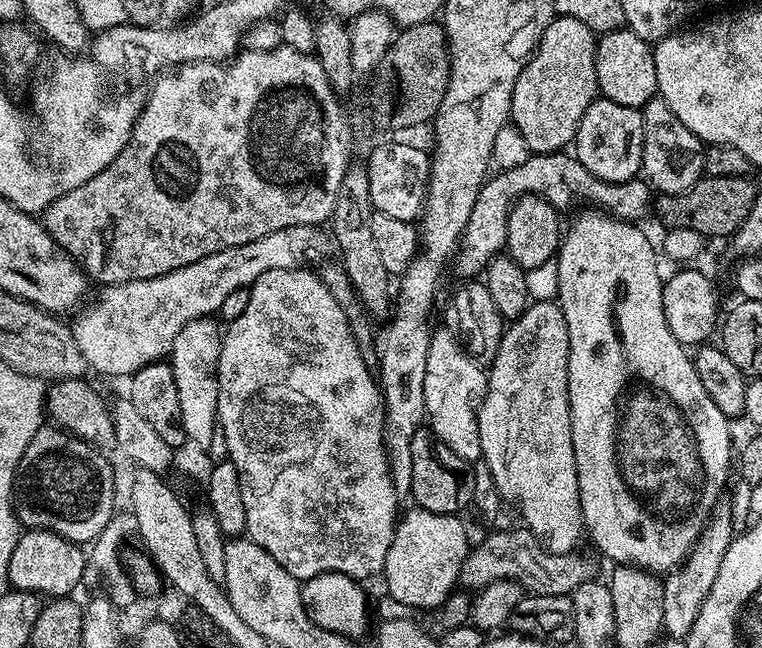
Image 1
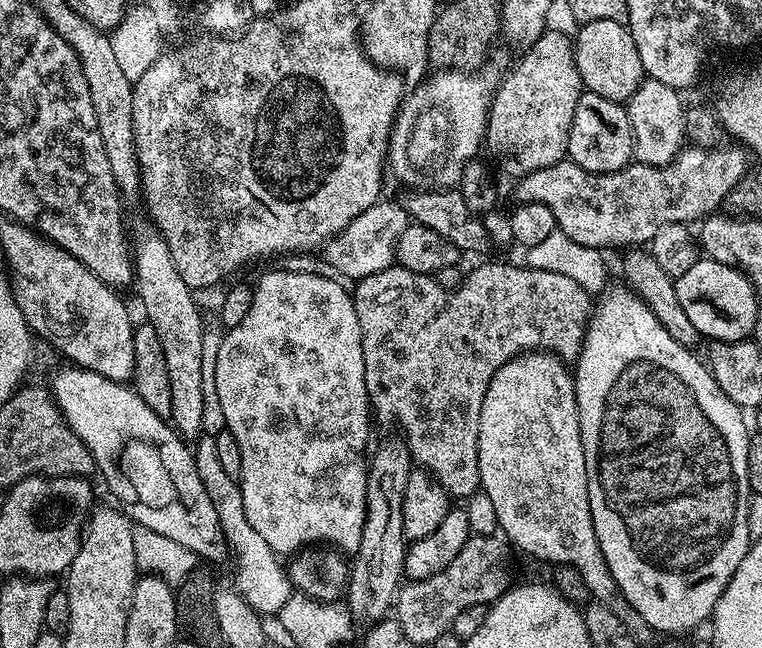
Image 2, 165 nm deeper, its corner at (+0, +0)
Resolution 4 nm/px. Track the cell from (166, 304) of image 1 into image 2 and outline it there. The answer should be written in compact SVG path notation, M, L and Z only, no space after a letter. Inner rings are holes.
M381 198L370 205L350 226L346 226L333 240L323 245L324 260L333 268L333 273L341 277L349 276L352 282L366 278L370 274L378 274L382 270L393 267L396 259L396 243L402 238L402 232L410 223L408 211L403 203L391 204L387 198Z

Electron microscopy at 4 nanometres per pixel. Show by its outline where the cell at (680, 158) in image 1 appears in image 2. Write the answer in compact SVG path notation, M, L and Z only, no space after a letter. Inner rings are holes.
M645 78L638 86L638 90L634 90L632 97L626 101L635 163L646 166L666 166L680 153L680 149L685 147L686 101L680 96L683 95L674 86L666 86L666 82Z

